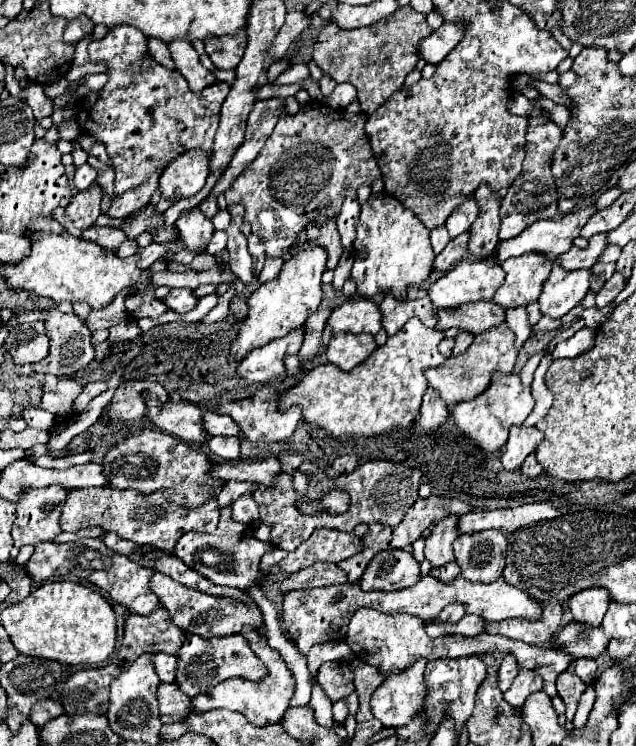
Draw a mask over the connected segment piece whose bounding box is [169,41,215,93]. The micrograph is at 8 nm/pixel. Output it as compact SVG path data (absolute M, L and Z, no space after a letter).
M175 41L169 45L169 51L175 61L175 69L187 79L193 93L201 93L205 87L215 83L215 75L199 63L199 55L195 53L191 43Z

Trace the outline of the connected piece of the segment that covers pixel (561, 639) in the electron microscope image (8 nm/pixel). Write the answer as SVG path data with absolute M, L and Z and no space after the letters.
M569 623L551 641L551 647L565 649L573 659L597 657L607 647L607 637L601 627L583 627L581 623Z

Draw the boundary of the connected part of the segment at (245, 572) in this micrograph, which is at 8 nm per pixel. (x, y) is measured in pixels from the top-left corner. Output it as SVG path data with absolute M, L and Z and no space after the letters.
M231 509L221 511L221 521L215 533L211 535L203 535L203 533L185 533L173 553L193 571L197 571L199 575L203 575L205 579L209 579L215 585L227 585L227 587L237 587L241 591L247 591L251 585L261 583L267 585L267 581L271 579L271 575L261 575L261 557L265 553L271 553L273 545L271 543L263 543L257 537L253 537L253 527L251 525L243 525L243 523L235 523L229 519Z

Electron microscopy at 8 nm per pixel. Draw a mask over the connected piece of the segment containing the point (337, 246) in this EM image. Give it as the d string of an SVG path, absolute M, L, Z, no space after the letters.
M327 223L327 227L321 227L321 235L319 235L317 243L327 251L327 269L335 269L337 261L339 261L339 257L343 253L335 223Z

